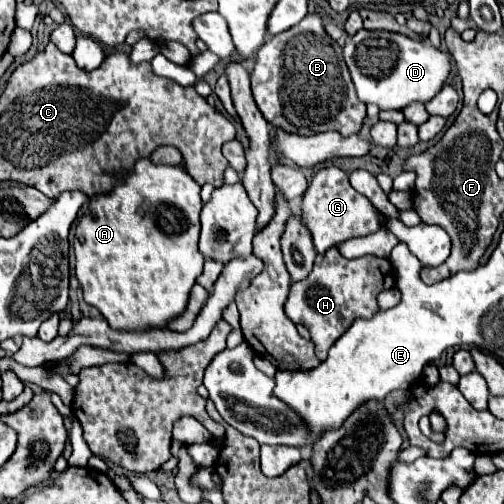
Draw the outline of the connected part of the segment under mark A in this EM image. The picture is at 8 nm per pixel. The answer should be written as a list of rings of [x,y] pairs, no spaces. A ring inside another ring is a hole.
[[[140,158],[132,174],[124,174],[120,180],[122,182],[118,182],[110,192],[90,198],[88,210],[76,226],[76,276],[82,286],[84,300],[98,308],[112,328],[160,328],[184,312],[190,288],[202,274],[204,256],[198,250],[198,216],[202,210],[200,186],[182,166],[156,166],[148,158]]]

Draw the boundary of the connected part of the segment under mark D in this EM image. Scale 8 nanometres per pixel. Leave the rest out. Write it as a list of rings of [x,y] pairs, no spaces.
[[[360,30],[358,34],[350,36],[344,46],[344,60],[348,64],[348,70],[352,74],[358,98],[364,104],[378,104],[380,110],[402,110],[404,106],[412,102],[428,102],[434,94],[442,90],[442,86],[448,80],[450,74],[450,54],[434,48],[430,42],[412,40],[400,32],[388,32],[388,30]]]

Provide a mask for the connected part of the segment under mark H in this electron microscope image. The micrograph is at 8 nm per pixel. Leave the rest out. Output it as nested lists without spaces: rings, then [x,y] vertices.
[[[332,246],[326,254],[316,256],[314,270],[306,280],[292,284],[286,302],[286,316],[294,324],[302,324],[308,328],[310,338],[316,346],[316,356],[320,360],[328,356],[330,346],[352,326],[356,318],[370,318],[380,310],[376,298],[380,290],[384,290],[384,262],[388,262],[388,258],[364,256],[348,260],[336,250],[336,246]]]

